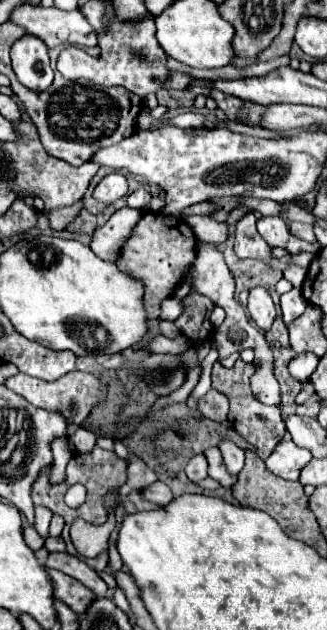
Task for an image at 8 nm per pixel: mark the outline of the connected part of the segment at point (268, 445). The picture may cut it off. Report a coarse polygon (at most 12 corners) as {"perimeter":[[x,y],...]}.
{"perimeter":[[215,363],[229,427],[265,461],[285,435],[279,407],[251,395],[253,365]]}

